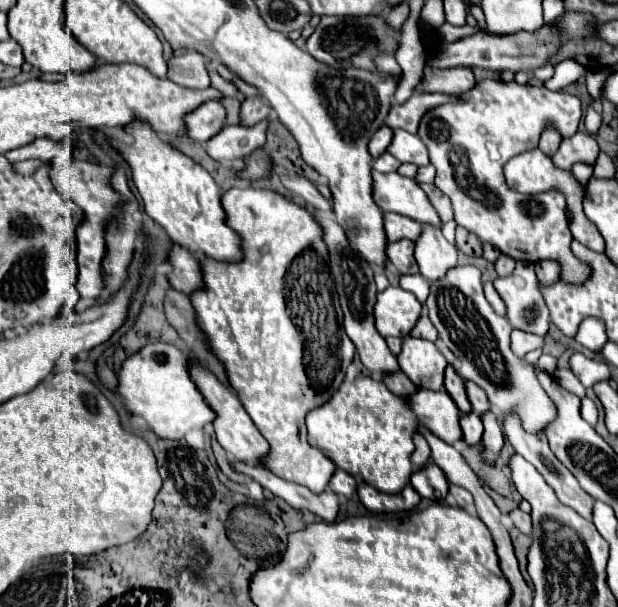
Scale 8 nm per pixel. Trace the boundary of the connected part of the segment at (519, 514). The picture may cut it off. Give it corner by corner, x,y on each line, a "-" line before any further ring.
518,508
518,510
514,510
514,512
510,514
510,518
512,518
514,526
516,526
522,534
530,534
530,532
532,532
532,516
530,516
530,514
526,514
526,512
522,512
522,510

